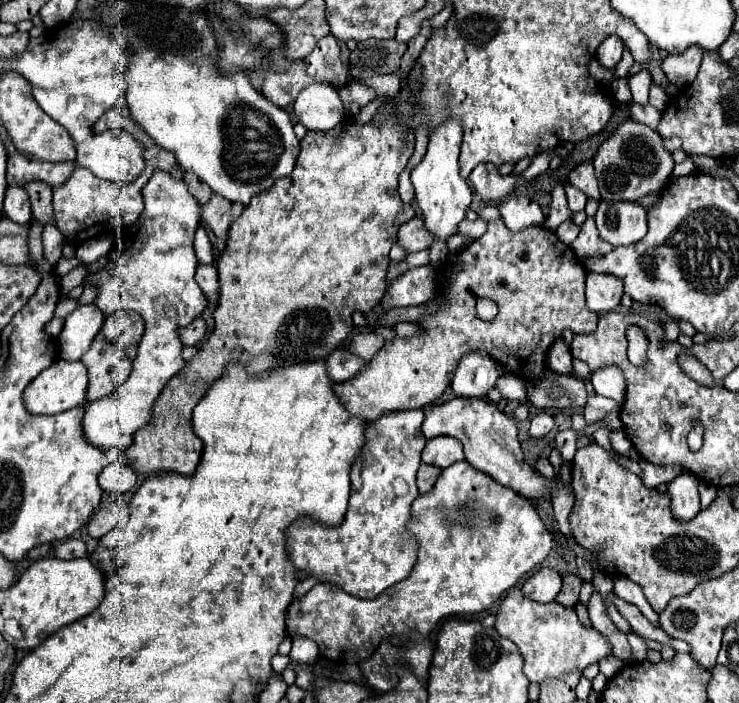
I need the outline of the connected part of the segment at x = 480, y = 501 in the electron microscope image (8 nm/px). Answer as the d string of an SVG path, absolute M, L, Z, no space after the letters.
M465 460L445 468L433 490L421 494L411 504L411 518L405 528L419 544L417 562L405 580L393 584L373 600L351 596L341 586L321 582L291 602L287 610L287 634L311 638L317 642L321 656L327 660L359 664L379 648L385 636L391 644L399 644L401 638L411 632L427 638L431 630L449 616L473 616L489 610L503 592L513 588L527 572L541 564L553 546L551 532L547 532L535 506L527 498L507 486L501 486Z

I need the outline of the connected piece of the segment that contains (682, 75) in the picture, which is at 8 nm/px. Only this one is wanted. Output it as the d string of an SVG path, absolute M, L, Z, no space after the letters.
M691 46L691 50L687 50L679 56L669 54L661 66L671 84L689 86L699 72L701 60L703 60L703 50L695 50L695 46Z

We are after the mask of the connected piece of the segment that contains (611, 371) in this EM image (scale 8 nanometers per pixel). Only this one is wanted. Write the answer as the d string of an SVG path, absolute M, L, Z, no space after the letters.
M607 364L603 368L597 368L595 372L591 372L591 384L593 384L595 392L599 392L601 396L615 400L619 406L623 404L627 382L625 382L623 370L619 366Z

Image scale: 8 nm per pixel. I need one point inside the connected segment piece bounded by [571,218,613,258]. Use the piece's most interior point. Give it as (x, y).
(588, 243)

